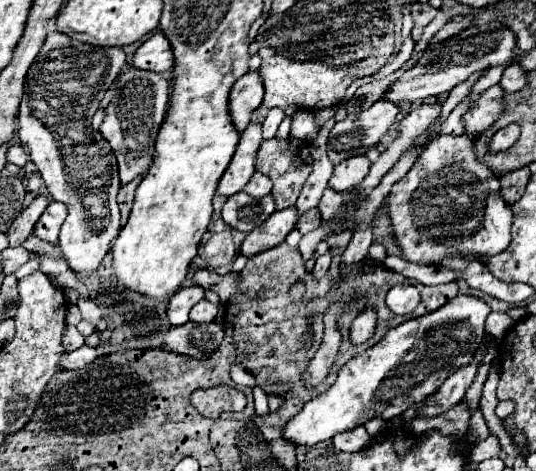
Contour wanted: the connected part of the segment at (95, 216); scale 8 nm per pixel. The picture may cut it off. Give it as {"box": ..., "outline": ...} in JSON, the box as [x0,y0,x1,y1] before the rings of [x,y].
{"box":[18,31,126,277],"outline":[[[52,31],[46,37],[38,57],[34,59],[24,85],[24,97],[18,111],[18,137],[22,145],[28,147],[32,163],[42,173],[42,179],[52,195],[54,201],[62,201],[68,207],[68,217],[62,225],[58,247],[62,257],[68,261],[70,269],[76,275],[90,277],[100,267],[104,255],[110,251],[112,241],[118,237],[120,225],[120,211],[116,203],[116,193],[120,187],[118,179],[118,165],[114,151],[106,143],[106,139],[92,131],[92,115],[100,107],[104,93],[108,91],[110,83],[120,73],[122,65],[126,63],[126,53],[120,47],[94,47],[86,43],[78,43],[60,31]]]}

